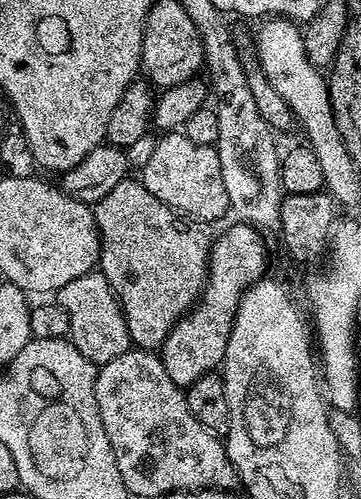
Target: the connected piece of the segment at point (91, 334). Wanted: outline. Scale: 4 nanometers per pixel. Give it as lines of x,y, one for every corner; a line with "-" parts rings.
92,270
65,283
57,291
57,303
69,314
71,344
97,366
113,362
117,354
130,352
133,345
125,322
123,308
102,272

